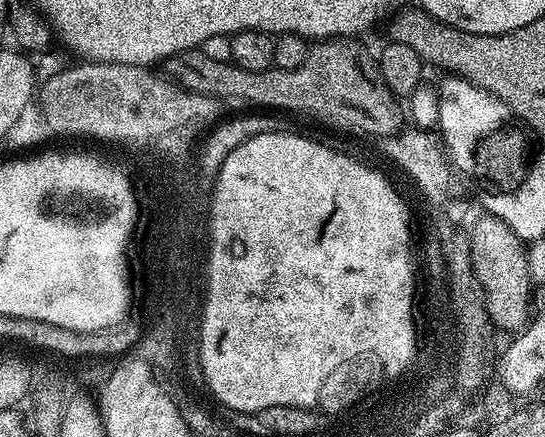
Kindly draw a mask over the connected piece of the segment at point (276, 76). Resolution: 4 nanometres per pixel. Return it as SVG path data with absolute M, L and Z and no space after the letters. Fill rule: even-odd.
M333 38L317 43L309 51L303 66L289 72L275 66L267 72L242 70L233 63L206 58L203 50L176 52L163 61L162 68L163 75L181 88L214 96L220 102L233 96L236 100L257 104L260 110L312 112L379 138L386 138L401 127L397 97L383 80L377 57L371 56L352 38Z

